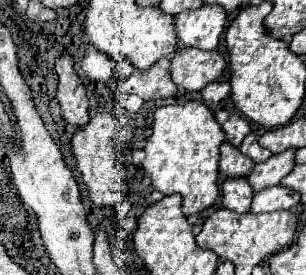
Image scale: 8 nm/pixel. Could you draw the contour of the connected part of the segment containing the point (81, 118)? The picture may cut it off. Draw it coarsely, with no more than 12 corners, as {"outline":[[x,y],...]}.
{"outline":[[76,58],[56,60],[58,100],[72,126],[88,122],[88,92]]}

